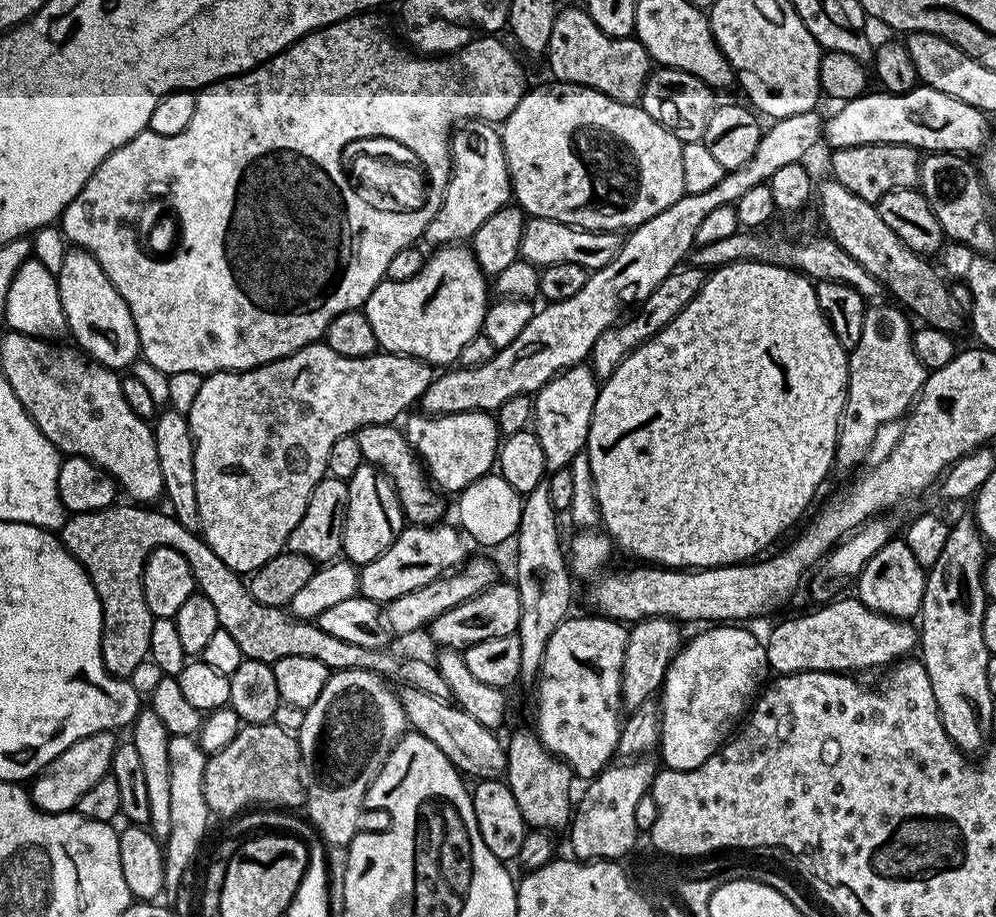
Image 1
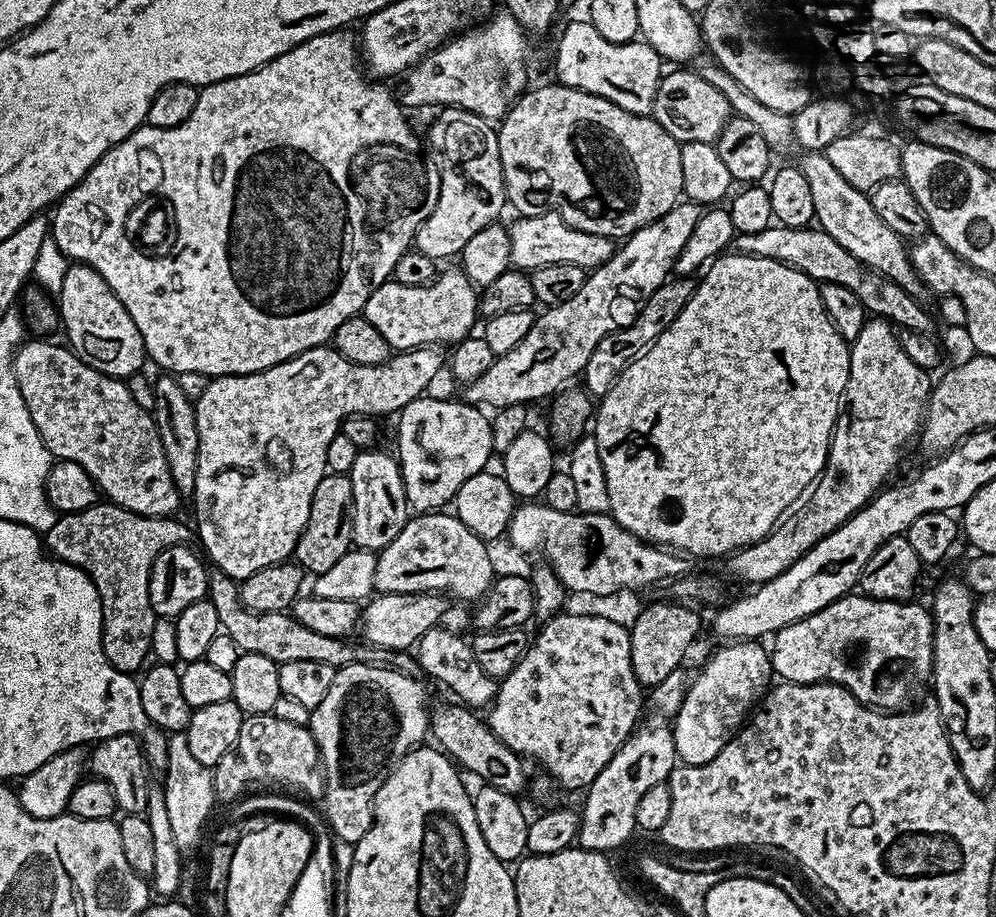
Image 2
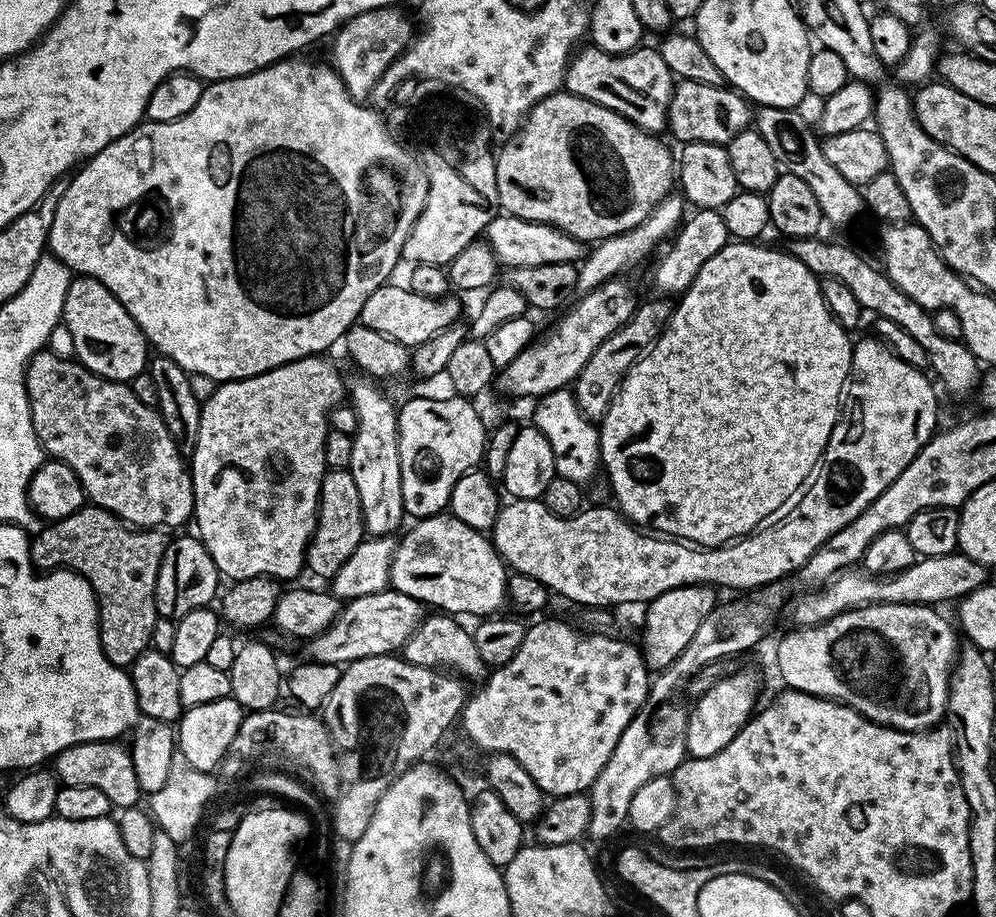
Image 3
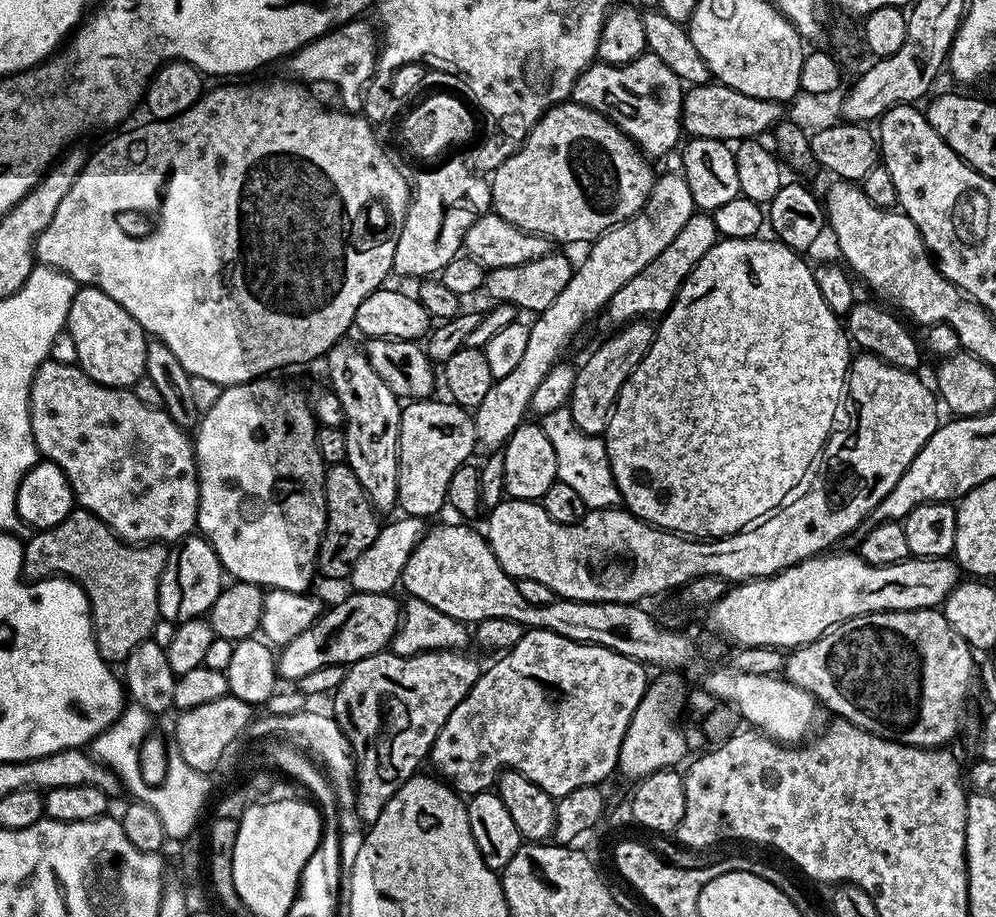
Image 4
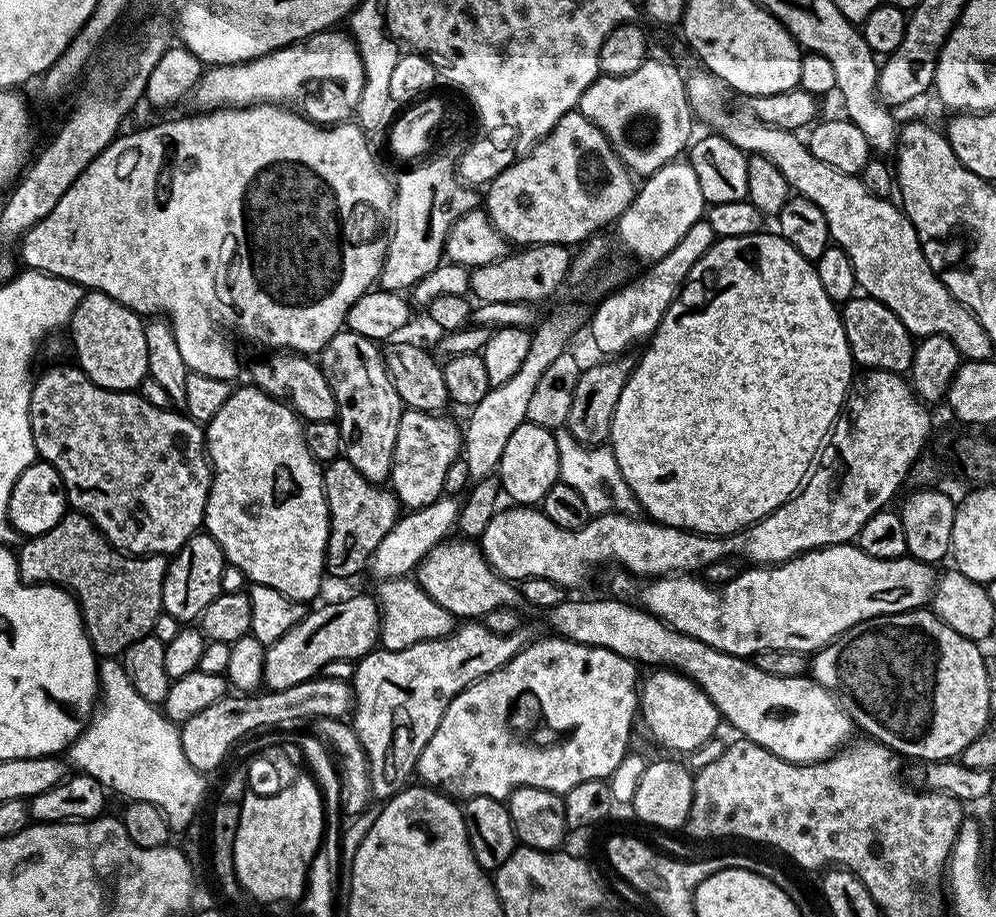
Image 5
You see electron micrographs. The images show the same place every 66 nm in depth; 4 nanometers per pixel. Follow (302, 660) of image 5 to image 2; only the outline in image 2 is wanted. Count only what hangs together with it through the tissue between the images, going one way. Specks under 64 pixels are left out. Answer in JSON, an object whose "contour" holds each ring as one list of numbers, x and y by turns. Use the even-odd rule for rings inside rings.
{"contour":[[382,592,363,605,358,621,363,639,374,648,403,652,411,649,426,630,437,627,450,603,447,595,438,592]]}

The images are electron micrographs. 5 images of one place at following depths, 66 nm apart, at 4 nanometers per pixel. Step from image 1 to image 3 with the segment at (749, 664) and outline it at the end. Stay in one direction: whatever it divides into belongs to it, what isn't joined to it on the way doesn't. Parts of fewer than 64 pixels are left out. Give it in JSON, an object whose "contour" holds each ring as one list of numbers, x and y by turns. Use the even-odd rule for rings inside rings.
{"contour":[[744,666,740,672,718,679,716,684,710,686,705,692,699,693,696,696,696,705,691,705,688,725,684,730,684,747,687,755,710,758,718,754,718,750,725,748,752,719,754,709,757,707,756,695,759,692,759,674,751,672,748,666]]}

